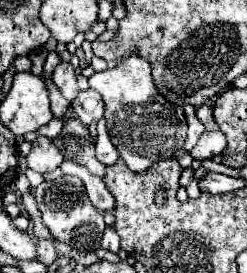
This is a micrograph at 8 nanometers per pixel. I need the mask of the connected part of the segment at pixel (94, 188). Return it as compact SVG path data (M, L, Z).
M63 162L63 164L61 164L61 170L63 170L65 174L75 174L75 176L79 176L79 178L83 180L91 204L93 204L101 214L105 214L105 212L113 214L113 210L115 210L115 198L107 192L107 186L105 186L105 182L103 182L101 178L93 176L85 166L81 166L81 164L77 164L77 162Z

